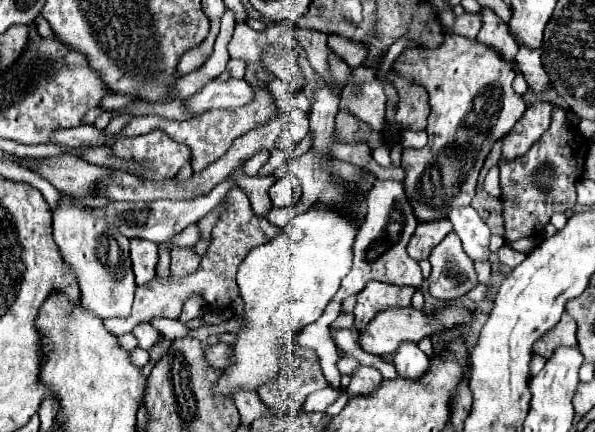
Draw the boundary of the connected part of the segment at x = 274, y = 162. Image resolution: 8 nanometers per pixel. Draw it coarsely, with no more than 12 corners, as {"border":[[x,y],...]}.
{"border":[[310,134],[294,150],[273,149],[259,176],[272,175],[286,160],[304,154],[310,146]]}

